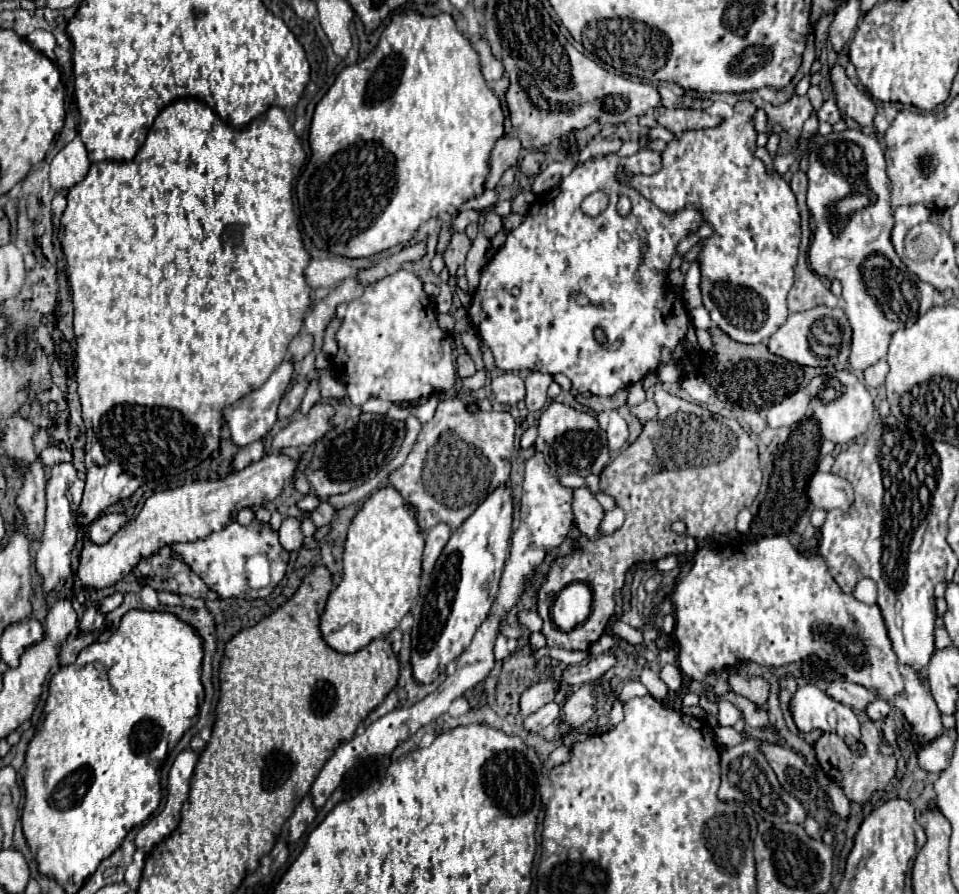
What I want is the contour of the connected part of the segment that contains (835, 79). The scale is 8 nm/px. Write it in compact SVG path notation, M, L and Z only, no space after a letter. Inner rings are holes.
M835 66L831 70L831 82L837 94L837 106L841 112L845 112L845 116L853 118L859 126L871 126L873 118L877 114L877 106L873 104L873 100L859 90L845 74L843 66Z

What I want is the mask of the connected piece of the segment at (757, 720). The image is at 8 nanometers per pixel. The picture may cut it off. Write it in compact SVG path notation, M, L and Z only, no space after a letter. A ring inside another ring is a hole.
M727 692L727 694L719 696L719 698L729 700L731 704L735 704L735 706L743 712L745 722L747 722L747 726L749 726L749 728L763 728L763 730L769 730L769 732L777 732L777 730L771 726L771 722L769 722L769 716L767 716L767 710L765 710L765 708L755 706L751 700L743 698L743 696L735 694L735 692Z

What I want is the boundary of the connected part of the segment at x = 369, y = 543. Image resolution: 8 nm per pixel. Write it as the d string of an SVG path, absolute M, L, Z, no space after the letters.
M393 486L379 488L369 496L349 526L343 554L343 580L329 594L321 616L321 634L333 650L353 654L399 626L419 596L423 546L425 538L415 508Z

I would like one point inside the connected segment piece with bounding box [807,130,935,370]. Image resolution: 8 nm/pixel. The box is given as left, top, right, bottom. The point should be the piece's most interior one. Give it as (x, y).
(849, 194)

